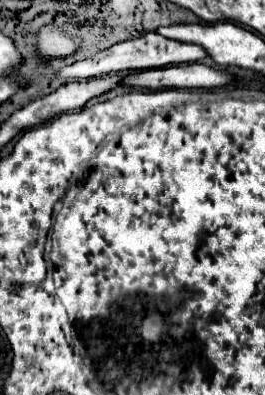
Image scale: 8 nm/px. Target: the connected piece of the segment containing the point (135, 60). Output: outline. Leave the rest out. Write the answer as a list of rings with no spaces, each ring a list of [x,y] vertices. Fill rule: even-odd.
[[[145,33],[137,39],[129,39],[117,43],[105,51],[99,51],[91,59],[77,61],[61,71],[61,77],[69,79],[89,79],[89,77],[103,77],[107,73],[127,73],[127,71],[143,71],[143,69],[161,69],[167,65],[181,65],[181,63],[195,63],[207,57],[203,47],[195,47],[195,43],[175,43],[175,39],[163,39],[159,33]]]

